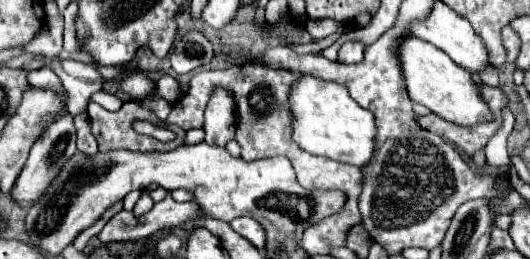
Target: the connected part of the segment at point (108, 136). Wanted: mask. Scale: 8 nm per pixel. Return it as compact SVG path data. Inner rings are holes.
M132 99L125 102L120 111L116 113L110 113L106 111L104 107L100 107L98 103L88 103L88 117L90 117L90 125L92 125L92 133L98 141L98 147L102 153L110 153L110 151L118 151L118 149L126 149L126 151L141 151L141 152L166 152L170 149L176 149L182 145L182 139L184 139L184 131L174 131L176 133L176 139L170 141L170 143L162 143L158 139L152 139L148 135L140 135L134 131L134 121L138 119L146 119L146 117L154 117L154 113L142 109L138 105L138 99Z

